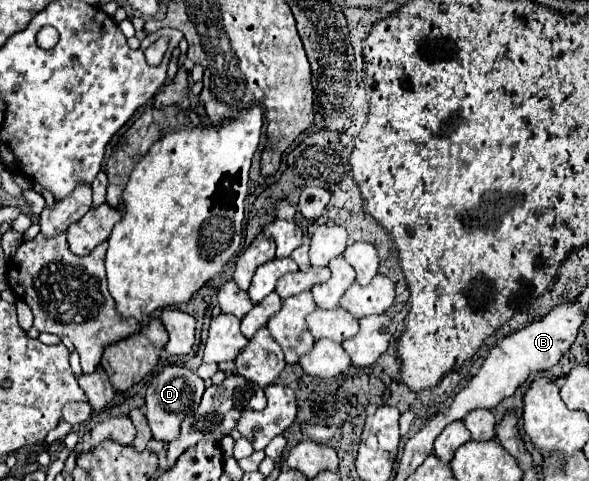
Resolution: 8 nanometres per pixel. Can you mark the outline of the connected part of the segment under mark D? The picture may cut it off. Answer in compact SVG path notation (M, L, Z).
M165 366L151 382L145 394L145 416L149 420L149 426L153 430L155 440L165 440L171 442L179 436L179 426L185 420L187 412L191 410L193 404L201 402L203 396L203 380L191 372L187 366Z

